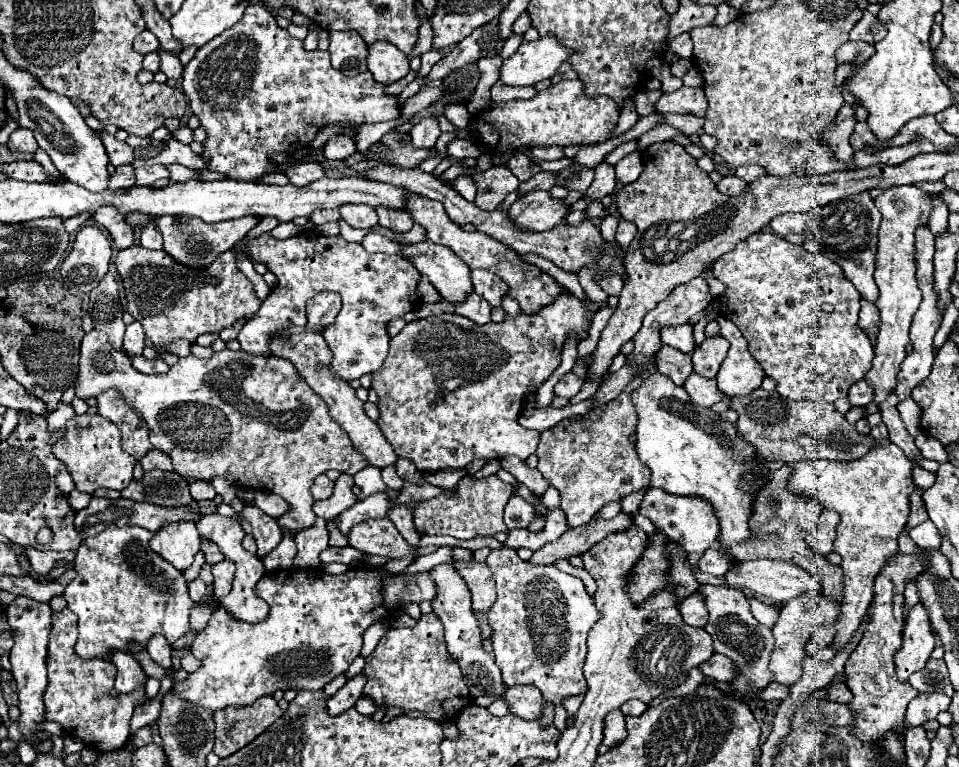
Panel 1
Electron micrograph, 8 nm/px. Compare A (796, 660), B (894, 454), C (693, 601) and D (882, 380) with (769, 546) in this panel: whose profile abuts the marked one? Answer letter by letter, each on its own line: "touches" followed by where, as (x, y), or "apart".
A: touches (829, 598)
B: touches (803, 493)
C: apart
D: apart

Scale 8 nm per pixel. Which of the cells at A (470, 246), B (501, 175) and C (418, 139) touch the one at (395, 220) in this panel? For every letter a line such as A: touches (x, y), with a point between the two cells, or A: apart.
A: touches (409, 216)
B: apart
C: apart

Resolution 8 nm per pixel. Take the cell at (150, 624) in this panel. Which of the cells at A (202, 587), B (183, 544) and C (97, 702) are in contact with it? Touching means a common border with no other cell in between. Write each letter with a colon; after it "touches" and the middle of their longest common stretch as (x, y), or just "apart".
A: touches (189, 595)
B: touches (162, 556)
C: touches (77, 637)

